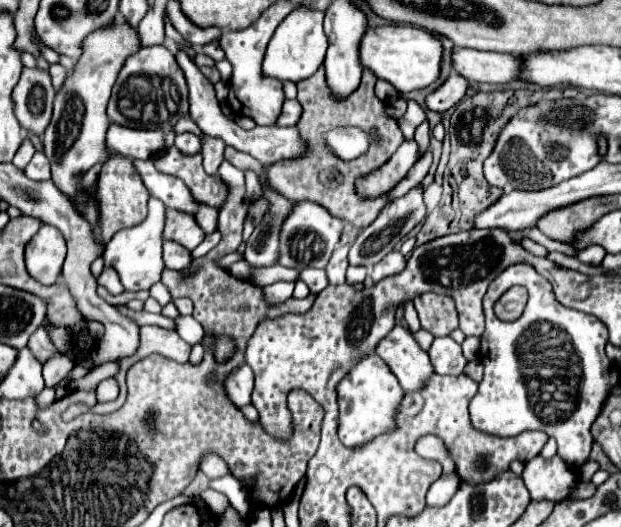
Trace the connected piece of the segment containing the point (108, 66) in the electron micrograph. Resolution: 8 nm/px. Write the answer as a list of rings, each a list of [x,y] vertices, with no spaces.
[[[116,20],[112,26],[92,32],[84,40],[84,54],[74,66],[74,72],[68,74],[62,90],[54,100],[52,122],[44,132],[44,154],[52,164],[52,182],[60,192],[70,196],[76,212],[84,216],[84,204],[88,196],[82,188],[84,172],[88,172],[96,162],[108,160],[108,150],[104,146],[104,134],[110,126],[106,116],[106,104],[110,98],[112,84],[122,68],[122,62],[140,50],[138,34],[124,20]]]

